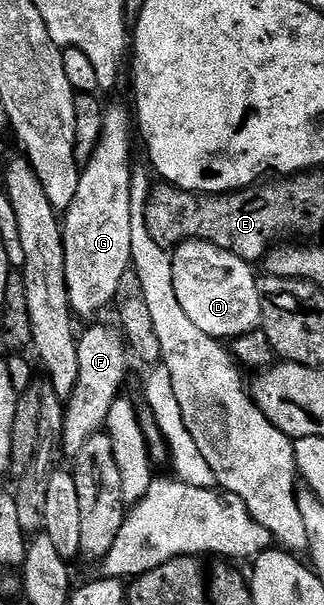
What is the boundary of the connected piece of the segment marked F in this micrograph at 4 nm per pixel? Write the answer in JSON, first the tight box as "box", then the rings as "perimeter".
{"box":[63,325,130,456],"perimeter":[[[115,325],[92,326],[78,338],[78,384],[72,397],[67,399],[63,453],[74,456],[82,452],[82,444],[90,436],[105,429],[104,421],[110,412],[110,404],[121,397],[120,385],[128,374],[130,346],[123,333]]]}

